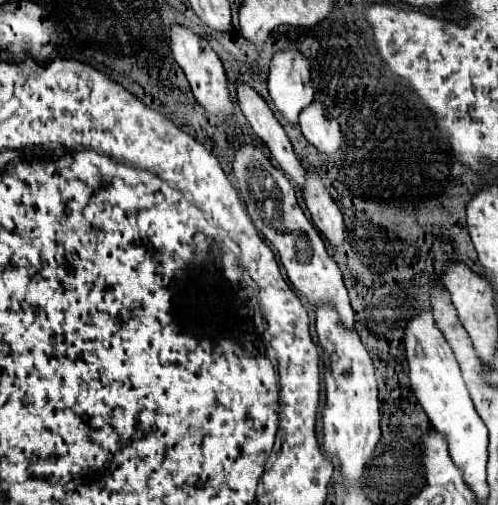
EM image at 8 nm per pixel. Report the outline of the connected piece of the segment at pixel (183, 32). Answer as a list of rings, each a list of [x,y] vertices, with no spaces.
[[[173,23],[169,39],[171,39],[173,59],[185,71],[197,103],[201,103],[207,111],[213,111],[221,121],[227,121],[233,113],[233,101],[231,101],[231,95],[229,95],[229,81],[227,81],[223,63],[217,57],[217,53],[211,49],[211,45],[207,43],[207,39],[203,35],[193,33],[187,25]]]

